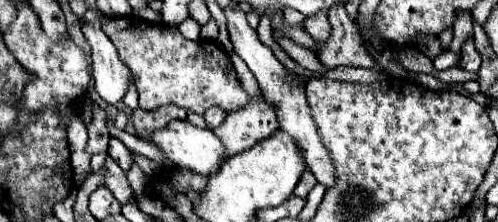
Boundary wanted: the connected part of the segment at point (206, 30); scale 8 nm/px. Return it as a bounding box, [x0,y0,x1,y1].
[200,18,219,41]

